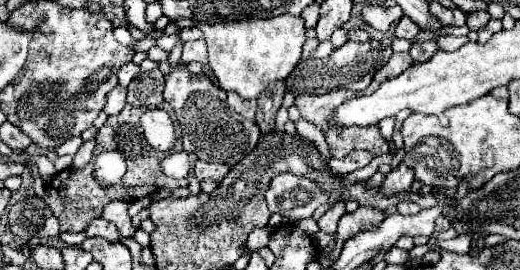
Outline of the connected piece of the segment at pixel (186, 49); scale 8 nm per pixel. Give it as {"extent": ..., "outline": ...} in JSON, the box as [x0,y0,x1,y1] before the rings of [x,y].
{"extent":[181,38,219,86],"outline":[[[199,38],[199,40],[195,40],[195,42],[185,42],[185,44],[183,44],[183,56],[181,56],[181,60],[183,60],[185,64],[189,64],[189,62],[201,62],[201,66],[203,66],[201,74],[207,76],[213,86],[219,84],[219,82],[215,80],[215,74],[211,74],[211,68],[209,68],[209,64],[207,64],[207,46],[205,46],[205,40],[203,40],[203,38]]]}

